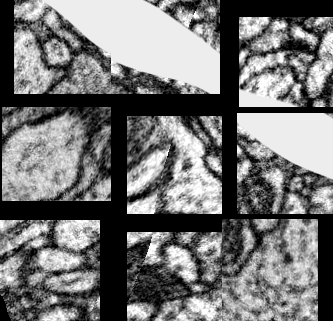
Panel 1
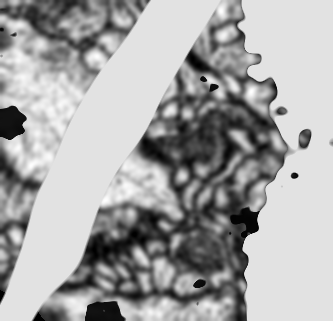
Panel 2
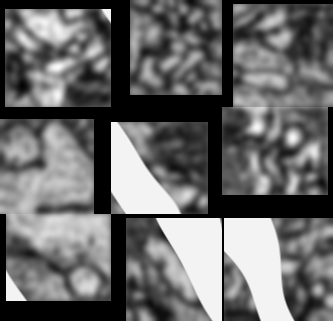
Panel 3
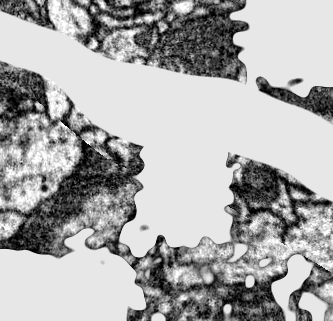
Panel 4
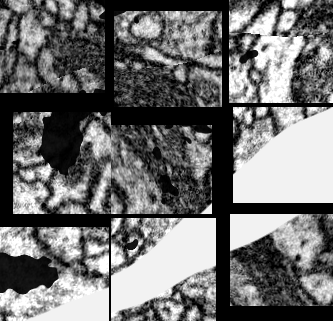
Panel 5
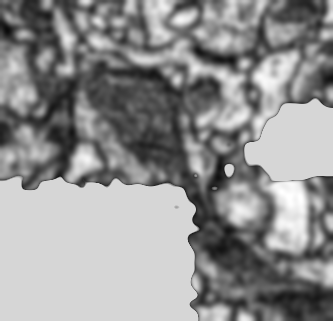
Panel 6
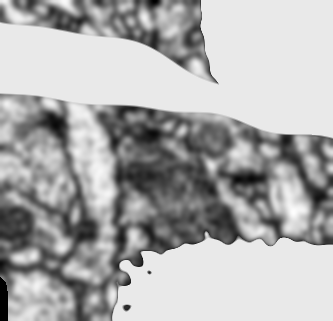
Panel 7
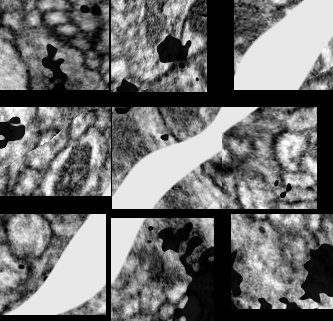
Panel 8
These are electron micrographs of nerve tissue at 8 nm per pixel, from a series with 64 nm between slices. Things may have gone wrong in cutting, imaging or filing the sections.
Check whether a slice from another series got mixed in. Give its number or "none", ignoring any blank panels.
1

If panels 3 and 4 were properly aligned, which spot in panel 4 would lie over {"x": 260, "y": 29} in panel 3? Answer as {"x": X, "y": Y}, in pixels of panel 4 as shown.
{"x": 102, "y": 25}

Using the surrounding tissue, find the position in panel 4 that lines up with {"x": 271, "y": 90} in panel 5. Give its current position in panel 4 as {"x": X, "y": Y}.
{"x": 62, "y": 111}

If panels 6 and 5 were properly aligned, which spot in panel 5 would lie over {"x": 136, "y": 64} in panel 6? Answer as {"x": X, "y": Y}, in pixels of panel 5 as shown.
{"x": 97, "y": 35}

